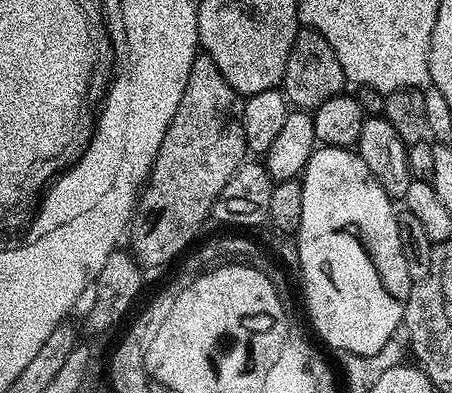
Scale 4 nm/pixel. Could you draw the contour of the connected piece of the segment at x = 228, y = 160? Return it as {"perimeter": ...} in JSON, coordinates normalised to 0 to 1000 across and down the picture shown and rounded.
{"perimeter":[[[440,135],[425,155],[425,186],[416,186],[416,216],[407,216],[398,277],[389,277],[389,298],[381,298],[381,318],[372,318],[363,359],[354,359],[345,410],[310,489],[296,555],[283,580],[285,636],[316,682],[358,679],[385,656],[392,662],[423,626],[418,618],[436,603],[438,585],[454,573],[456,557],[460,567],[467,555],[473,517],[487,501],[496,471],[504,471],[527,422],[546,412],[549,382],[535,316],[538,265],[527,234],[504,216],[504,206],[496,206],[496,186],[478,176],[478,155]]]}

